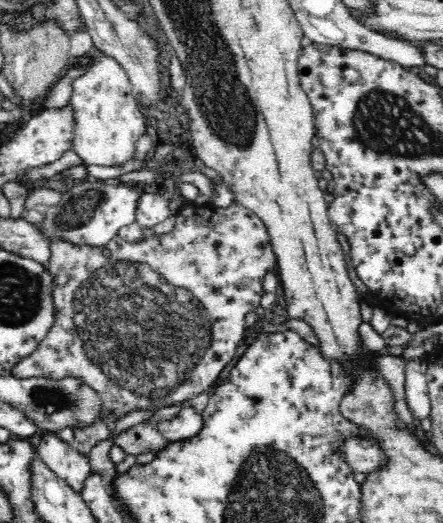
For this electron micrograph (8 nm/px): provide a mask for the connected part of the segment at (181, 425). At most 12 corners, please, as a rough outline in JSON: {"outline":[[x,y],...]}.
{"outline":[[191,405],[153,427],[167,442],[197,435],[202,417]]}

